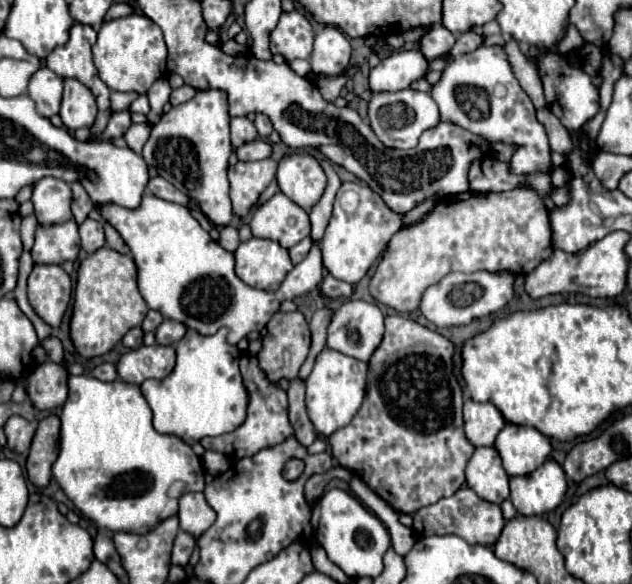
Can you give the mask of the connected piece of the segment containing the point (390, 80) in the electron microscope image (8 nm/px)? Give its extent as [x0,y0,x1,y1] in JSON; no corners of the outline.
[369,51,427,91]

